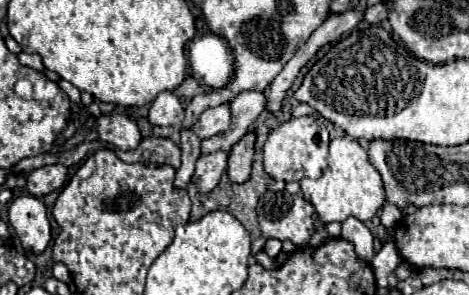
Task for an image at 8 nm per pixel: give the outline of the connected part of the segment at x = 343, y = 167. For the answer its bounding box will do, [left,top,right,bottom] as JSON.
[300,137,386,223]

